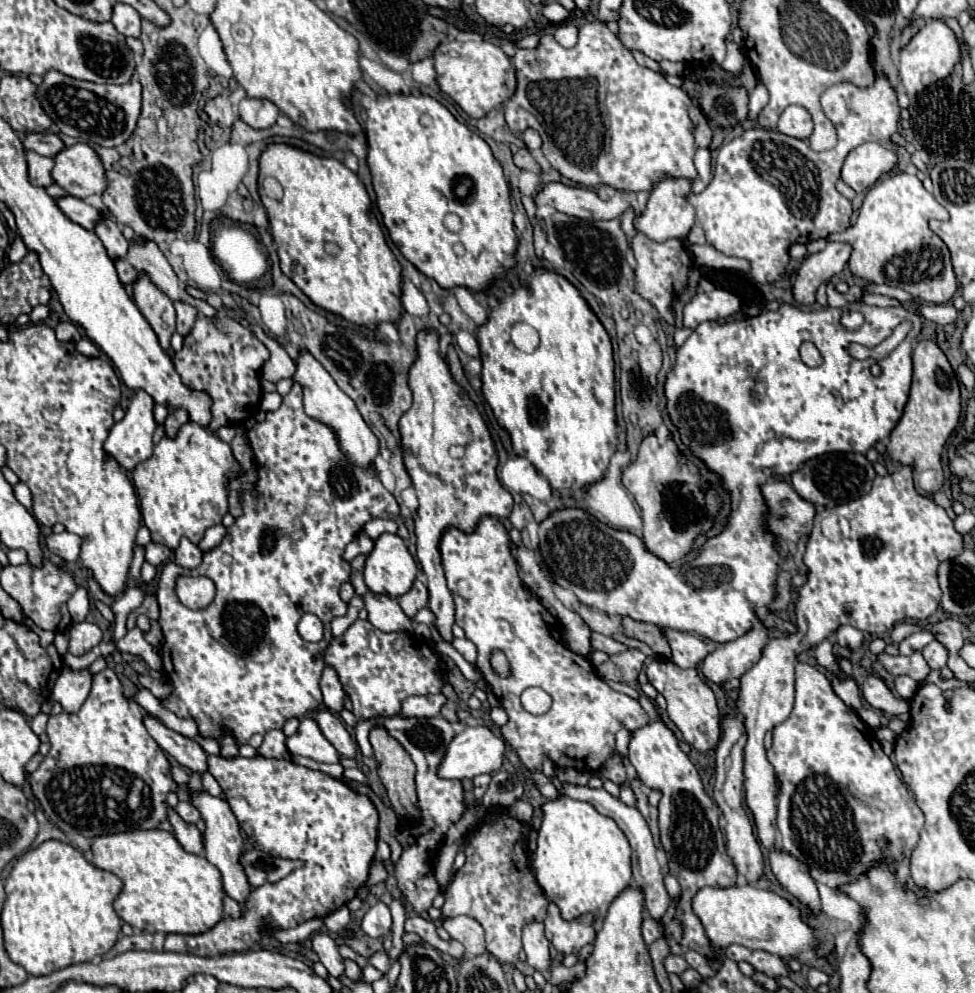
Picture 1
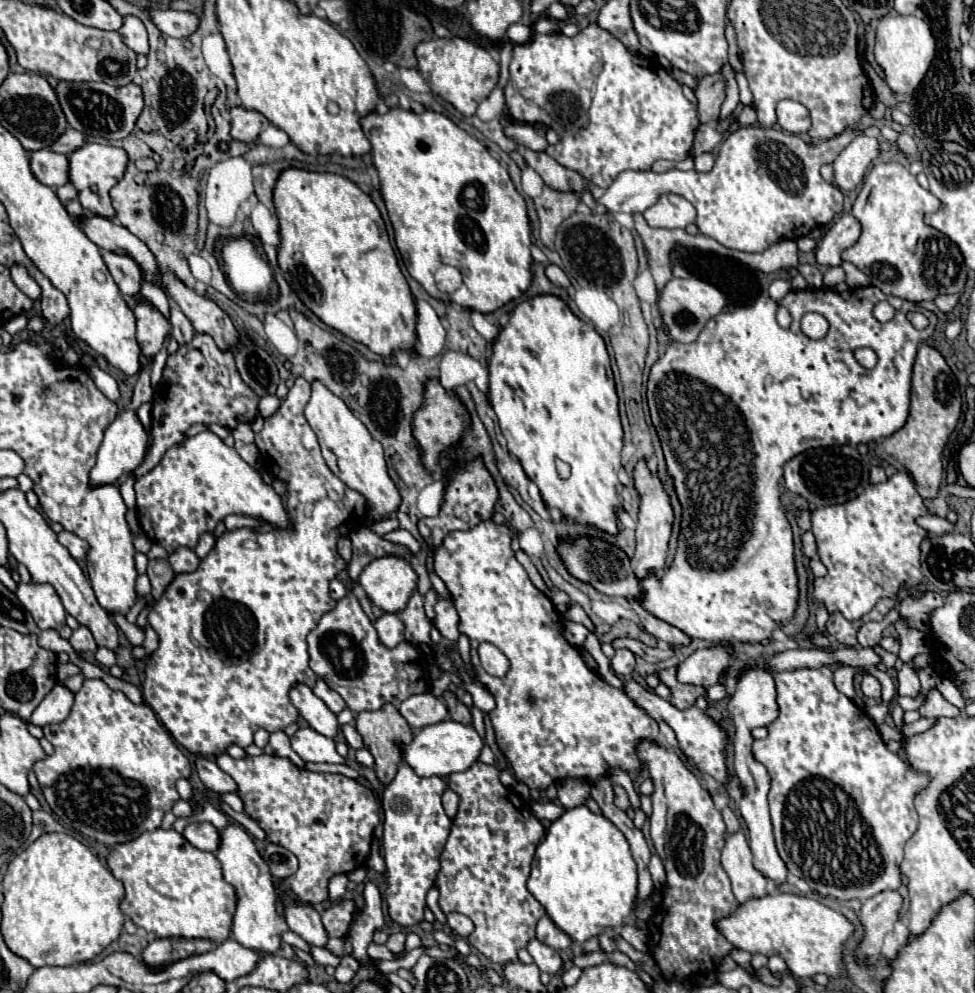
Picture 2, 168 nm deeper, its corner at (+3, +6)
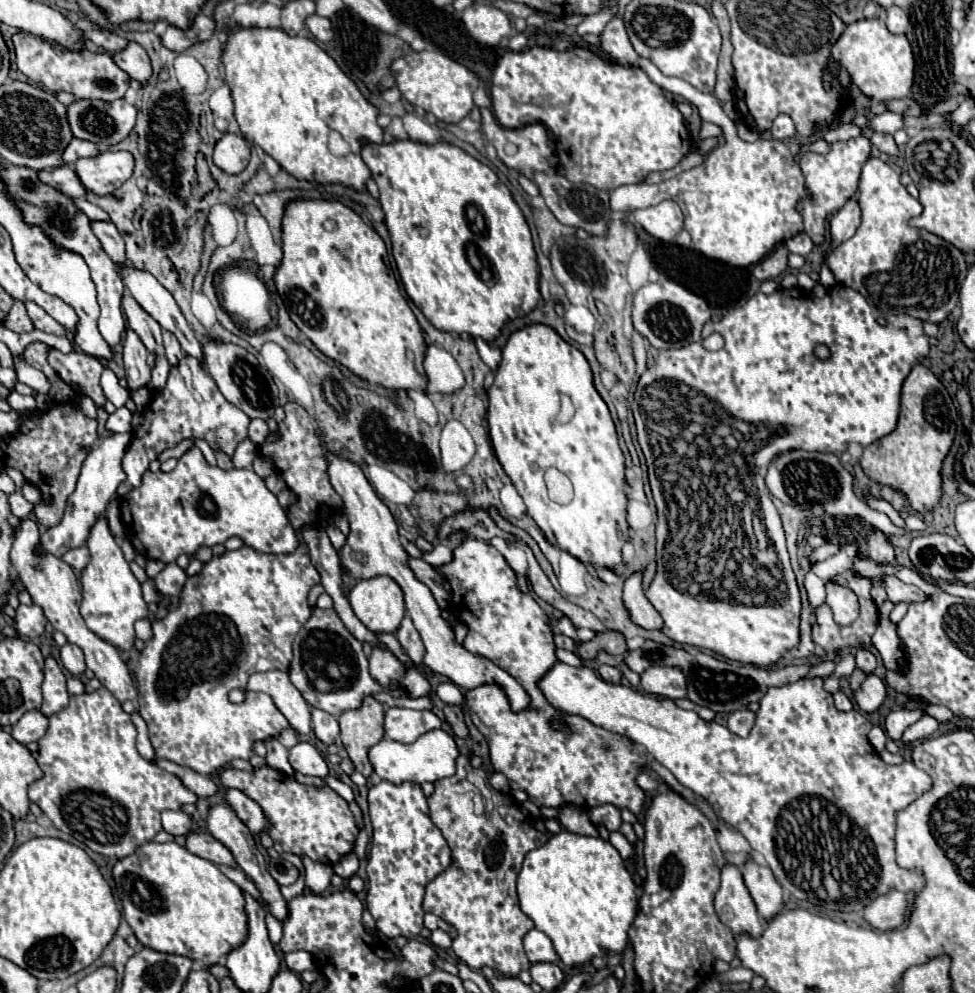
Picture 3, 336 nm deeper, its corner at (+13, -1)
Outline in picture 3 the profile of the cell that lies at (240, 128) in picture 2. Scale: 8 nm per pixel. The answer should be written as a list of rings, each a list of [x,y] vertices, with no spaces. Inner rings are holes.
[[[227,132],[223,140],[217,142],[213,162],[217,168],[221,168],[225,174],[239,174],[245,170],[249,162],[249,146],[243,138]]]

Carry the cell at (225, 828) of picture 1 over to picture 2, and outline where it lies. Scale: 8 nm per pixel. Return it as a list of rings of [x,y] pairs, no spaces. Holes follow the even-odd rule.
[[[227,825],[219,833],[219,837],[221,837],[219,849],[215,855],[223,865],[225,881],[235,887],[235,895],[237,895],[237,909],[235,909],[235,917],[233,917],[233,937],[243,947],[249,947],[261,955],[275,953],[281,943],[281,933],[287,931],[287,923],[275,911],[277,889],[267,871],[267,865],[261,859],[253,839],[249,837],[249,833],[243,827]]]

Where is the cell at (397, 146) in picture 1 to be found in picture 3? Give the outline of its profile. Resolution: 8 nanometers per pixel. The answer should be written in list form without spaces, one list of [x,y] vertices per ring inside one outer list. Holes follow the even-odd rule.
[[[445,142],[367,144],[361,158],[379,186],[405,292],[437,330],[493,342],[505,322],[539,306],[539,264],[529,224],[489,166]]]

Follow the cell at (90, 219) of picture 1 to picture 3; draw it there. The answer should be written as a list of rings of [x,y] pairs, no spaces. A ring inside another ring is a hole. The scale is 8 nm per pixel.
[[[119,268],[119,274],[121,274],[121,278],[125,280],[125,284],[129,286],[129,292],[131,292],[131,296],[141,304],[141,308],[163,328],[163,330],[167,330],[167,332],[171,332],[177,340],[179,340],[179,344],[181,344],[181,348],[189,354],[189,356],[193,356],[193,358],[197,358],[201,364],[203,364],[203,350],[201,350],[201,344],[199,344],[199,340],[197,340],[197,336],[195,336],[195,332],[193,332],[193,328],[189,326],[189,322],[185,320],[185,316],[181,314],[181,310],[179,310],[179,306],[177,306],[177,302],[175,302],[175,298],[155,280],[155,276],[153,274],[149,274],[149,272],[145,272],[145,270],[137,270],[137,268]]]

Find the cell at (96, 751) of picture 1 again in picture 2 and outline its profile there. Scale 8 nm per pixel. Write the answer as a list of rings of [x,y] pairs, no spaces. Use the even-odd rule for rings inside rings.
[[[85,679],[83,687],[75,695],[69,717],[63,723],[43,727],[43,733],[55,747],[51,757],[45,757],[33,765],[45,801],[65,827],[105,845],[125,843],[139,837],[143,831],[157,829],[163,815],[171,811],[175,801],[179,801],[175,781],[191,775],[189,759],[177,749],[167,729],[155,719],[151,707],[145,703],[131,703],[121,691],[109,689],[101,679]]]

